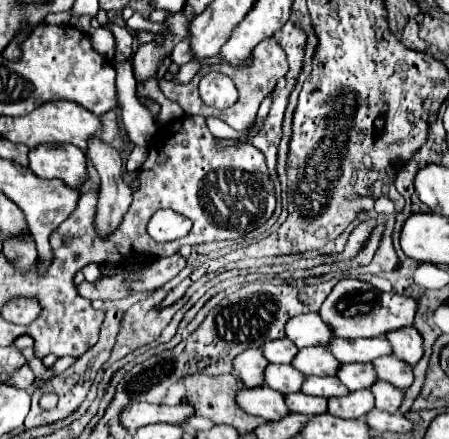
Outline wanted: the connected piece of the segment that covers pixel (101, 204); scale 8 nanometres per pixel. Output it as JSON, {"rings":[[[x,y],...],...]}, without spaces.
{"rings":[[[92,139],[88,143],[88,157],[102,179],[94,229],[98,237],[106,239],[120,227],[122,217],[132,203],[132,189],[124,183],[122,159],[116,149],[102,143],[100,139]]]}

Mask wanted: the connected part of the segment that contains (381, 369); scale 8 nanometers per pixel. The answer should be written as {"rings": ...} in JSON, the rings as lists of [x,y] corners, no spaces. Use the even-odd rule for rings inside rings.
{"rings":[[[394,355],[380,357],[380,361],[374,361],[374,365],[376,365],[376,373],[380,373],[380,379],[396,385],[398,389],[408,389],[414,381],[412,365],[400,361]]]}

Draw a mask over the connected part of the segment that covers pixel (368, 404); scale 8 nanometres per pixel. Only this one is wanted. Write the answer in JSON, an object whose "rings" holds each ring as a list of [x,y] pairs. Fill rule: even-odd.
{"rings":[[[366,389],[354,391],[348,397],[330,399],[328,401],[328,413],[340,419],[360,419],[366,417],[374,409],[374,395]]]}

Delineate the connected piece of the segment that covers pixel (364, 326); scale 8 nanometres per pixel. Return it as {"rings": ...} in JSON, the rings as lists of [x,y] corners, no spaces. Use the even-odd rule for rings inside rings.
{"rings":[[[344,279],[332,289],[332,293],[322,303],[320,317],[324,317],[328,325],[332,325],[334,337],[358,339],[358,337],[380,337],[394,329],[410,327],[414,323],[416,309],[418,309],[418,303],[412,297],[406,297],[394,291],[390,293],[378,291],[374,285],[366,281]]]}

